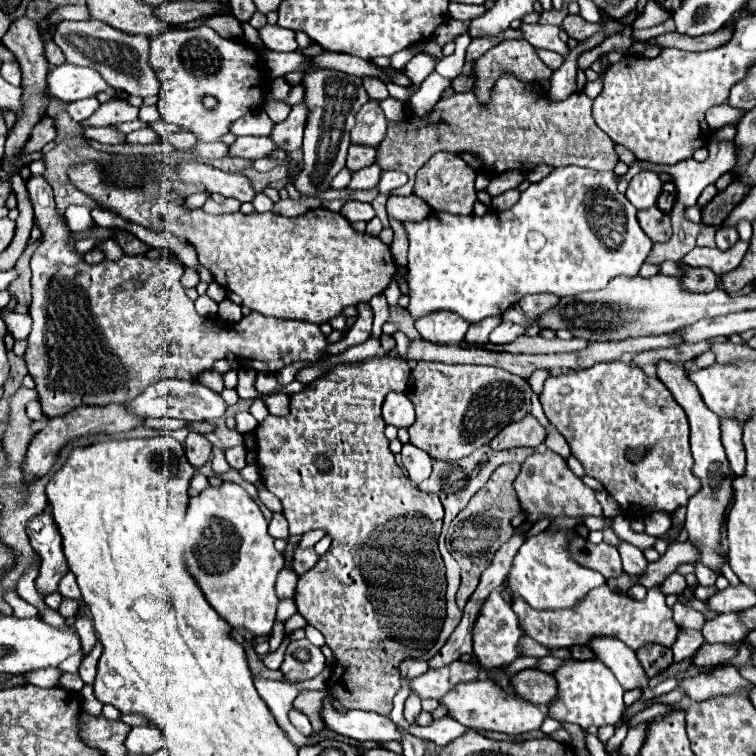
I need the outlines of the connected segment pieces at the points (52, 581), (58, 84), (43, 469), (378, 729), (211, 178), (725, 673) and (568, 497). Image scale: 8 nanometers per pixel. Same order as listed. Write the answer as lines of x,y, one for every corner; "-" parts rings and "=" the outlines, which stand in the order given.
46,510
30,524
26,524
26,534
30,538
30,544
38,554
42,556
40,576
38,576
38,590
42,594
50,594
58,590
60,578
69,572
68,564
62,554
62,538
52,514
=
62,64
48,70
48,92
64,102
92,98
100,92
110,92
106,80
88,66
=
108,404
108,406
78,406
70,410
68,414
50,418
48,424
34,436
34,440
28,444
28,452
22,462
22,474
24,474
24,486
30,486
36,478
42,478
50,472
58,450
72,438
84,436
84,434
114,434
114,432
128,432
132,428
138,428
144,422
144,418
134,416
128,410
128,404
=
332,696
324,698
324,722
336,734
348,736
354,740
402,742
402,732
398,732
398,728
392,724
388,716
378,716
374,712
364,712
364,710
336,712
332,706
=
182,162
178,168
178,176
188,184
200,184
210,192
218,192
240,202
252,202
256,196
250,180
244,174
222,172
202,162
=
722,666
722,668
714,668
710,672
698,674
694,678
682,680
680,688
686,690
690,700
702,702
702,700
710,700
710,698
722,696
722,694
736,694
736,692
750,694
752,684
748,680
744,680
734,666
=
542,448
528,456
522,464
520,474
514,480
514,490
518,502
522,504
522,512
526,514
524,522
538,522
540,518
560,518
560,516
602,516
602,508
594,496
594,490
588,488
566,464
562,456
556,452

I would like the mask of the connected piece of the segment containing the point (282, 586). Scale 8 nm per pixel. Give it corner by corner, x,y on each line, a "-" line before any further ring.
282,568
282,572
278,574
278,582
276,582
276,592
278,592
278,598
294,598
296,580
298,580
298,576
296,576
292,570

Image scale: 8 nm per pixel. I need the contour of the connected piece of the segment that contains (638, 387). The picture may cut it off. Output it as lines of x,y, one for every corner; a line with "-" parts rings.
602,362
586,370
566,370
558,376
548,376
540,394
540,404
550,424
554,424
570,444
572,454
576,458
580,456
586,474
604,484
626,518
644,518
652,512
674,514
676,508
686,506
688,498
698,492
700,480
692,474
694,462
688,444
690,428
686,412
658,378
646,376
638,366

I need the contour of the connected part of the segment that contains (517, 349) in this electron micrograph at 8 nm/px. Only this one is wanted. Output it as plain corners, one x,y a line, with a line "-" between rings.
519,336
513,342
506,345
494,346
487,343
486,350
509,352
512,354
552,354
552,352
576,352
584,350
590,342
582,338
572,338
572,340
546,340
542,336

